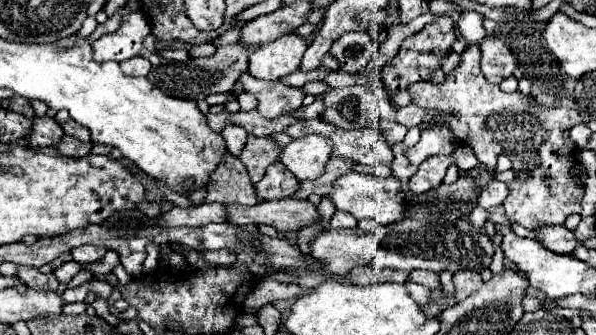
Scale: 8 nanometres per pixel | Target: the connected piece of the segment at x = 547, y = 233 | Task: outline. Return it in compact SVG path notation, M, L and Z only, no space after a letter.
M543 226L537 230L537 236L539 242L555 254L571 254L577 248L575 234L565 226Z

